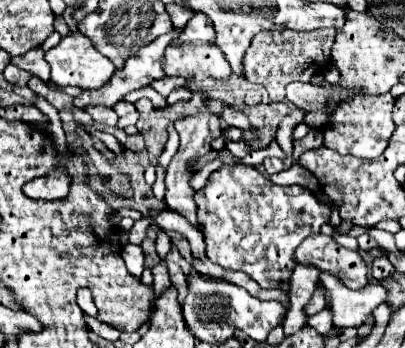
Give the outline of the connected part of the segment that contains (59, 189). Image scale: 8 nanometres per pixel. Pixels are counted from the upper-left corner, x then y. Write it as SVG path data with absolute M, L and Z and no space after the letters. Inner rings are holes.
M52 168L48 176L30 180L30 184L24 184L24 194L34 200L62 200L68 196L70 188L70 176L64 172L64 168Z

